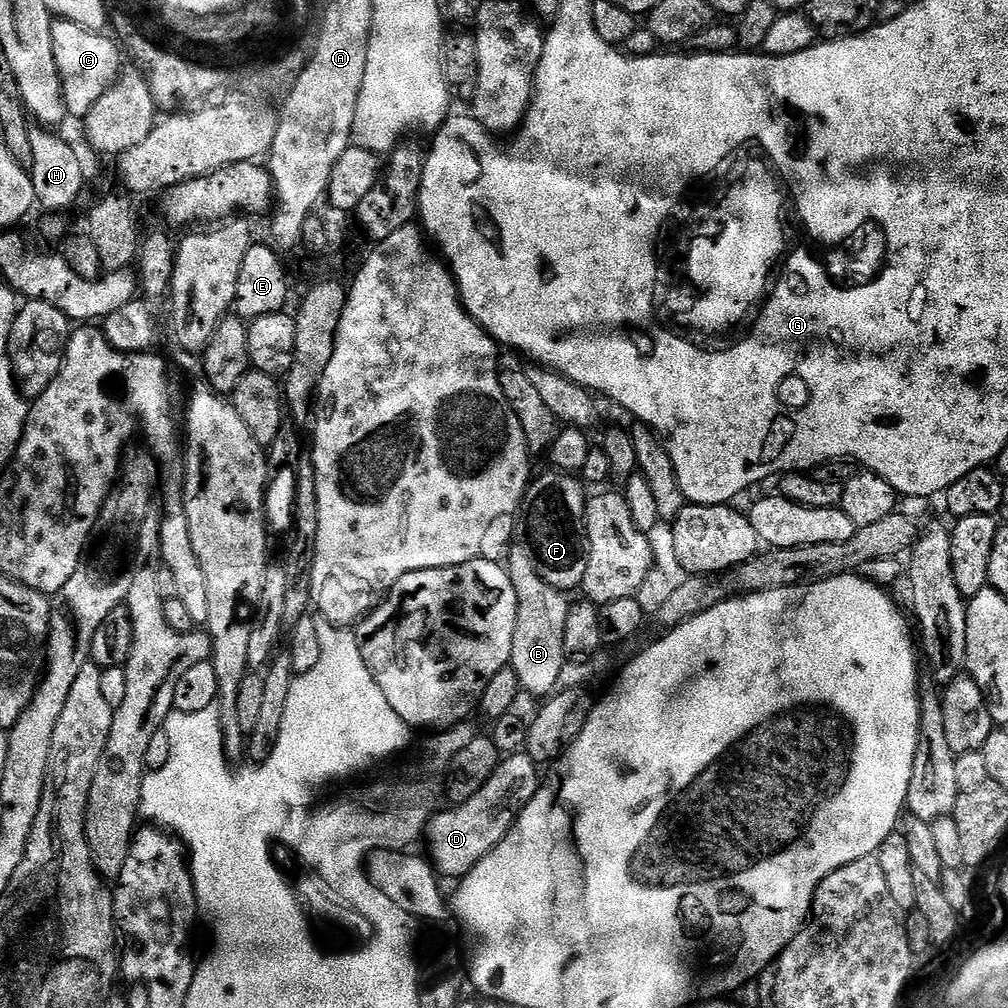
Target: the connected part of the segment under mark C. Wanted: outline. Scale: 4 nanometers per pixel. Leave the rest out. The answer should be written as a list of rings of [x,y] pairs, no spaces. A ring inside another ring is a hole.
[[[59,18],[52,21],[54,38],[54,62],[64,91],[64,106],[69,117],[83,118],[88,111],[106,94],[106,90],[115,82],[122,71],[120,52],[108,34],[91,32],[69,20]]]

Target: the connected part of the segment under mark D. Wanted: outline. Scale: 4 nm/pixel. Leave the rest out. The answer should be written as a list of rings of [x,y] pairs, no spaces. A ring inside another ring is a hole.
[[[521,750],[505,755],[501,759],[500,765],[494,770],[494,774],[490,774],[486,786],[482,786],[482,790],[478,790],[478,794],[474,794],[474,798],[466,798],[466,802],[445,807],[445,812],[437,811],[429,819],[426,829],[426,840],[428,836],[426,856],[441,877],[462,878],[470,870],[474,870],[477,862],[486,858],[486,854],[490,854],[490,850],[494,850],[494,846],[498,846],[498,842],[502,842],[502,838],[519,818],[520,811],[528,805],[530,798],[534,798],[536,789],[542,783],[542,776],[536,772],[539,772],[538,765],[529,758],[527,751]]]

